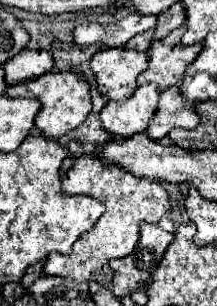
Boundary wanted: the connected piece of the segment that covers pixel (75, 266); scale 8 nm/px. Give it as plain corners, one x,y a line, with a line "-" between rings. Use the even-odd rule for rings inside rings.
83,154
75,160
75,164
63,174
61,188
65,196
85,194
95,198
105,206
105,214
97,220
95,228
85,232
85,236
81,236
73,244
71,254
63,256
55,252
45,260
45,266
43,266
45,276
65,276
65,278
73,278
75,282
111,284
109,260
129,256
133,252
139,240
139,224
143,220
157,224
163,216
169,216
171,212
167,190
159,182
149,178
137,178
117,166
105,166
93,154

